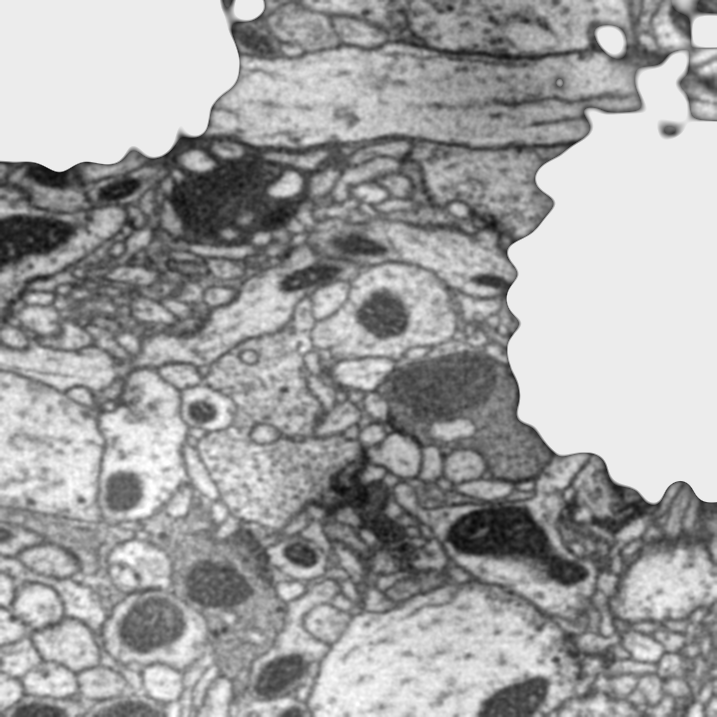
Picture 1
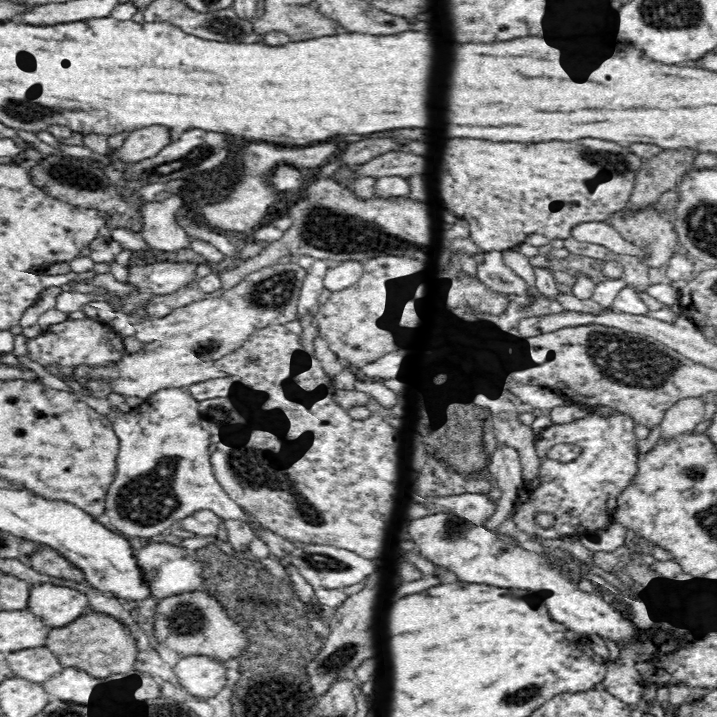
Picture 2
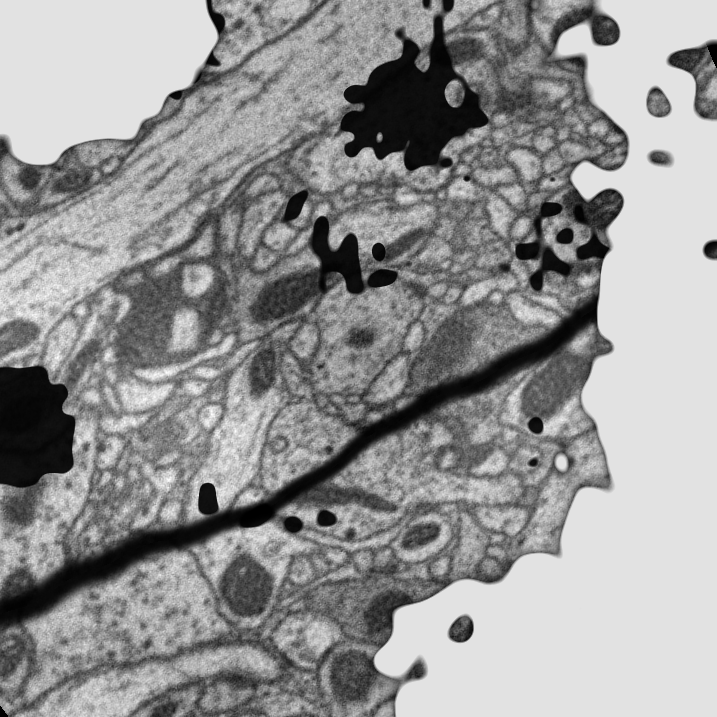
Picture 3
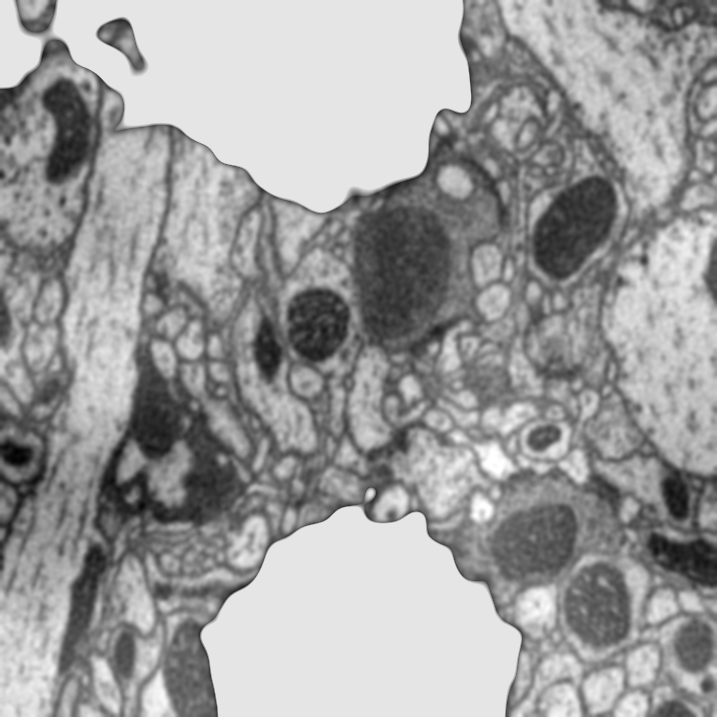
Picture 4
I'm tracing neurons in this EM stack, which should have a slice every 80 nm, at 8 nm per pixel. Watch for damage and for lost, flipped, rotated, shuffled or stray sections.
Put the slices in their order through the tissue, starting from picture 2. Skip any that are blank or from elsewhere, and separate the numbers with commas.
2, 3, 1, 4

